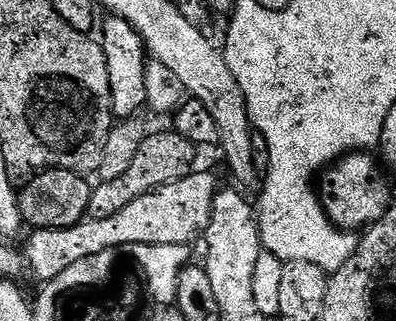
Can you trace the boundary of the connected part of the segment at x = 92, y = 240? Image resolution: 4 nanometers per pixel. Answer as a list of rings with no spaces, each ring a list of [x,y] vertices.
[[[192,171],[181,180],[174,180],[144,197],[136,198],[134,202],[129,202],[124,210],[110,218],[87,218],[71,228],[40,228],[31,231],[30,245],[26,248],[27,254],[30,255],[31,274],[38,282],[45,282],[68,270],[68,266],[80,262],[80,258],[104,254],[104,250],[113,248],[125,249],[127,244],[172,246],[194,242],[210,225],[214,195],[220,190],[216,177],[218,176],[214,172]]]

